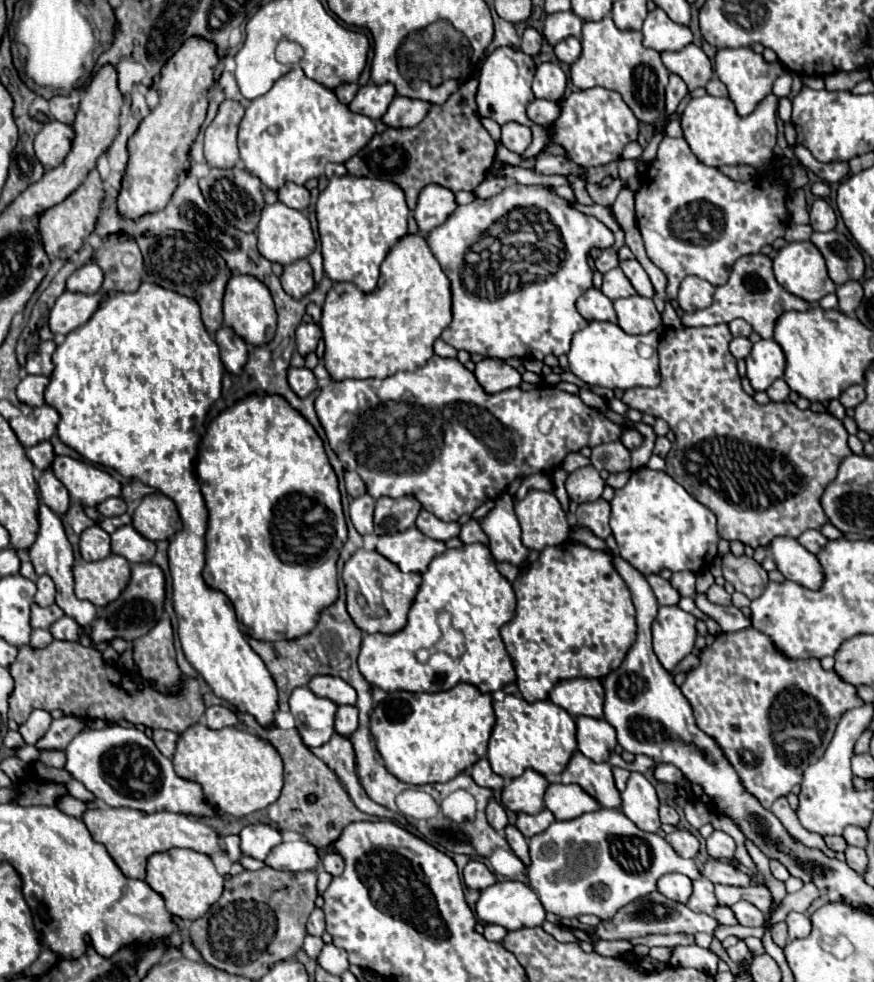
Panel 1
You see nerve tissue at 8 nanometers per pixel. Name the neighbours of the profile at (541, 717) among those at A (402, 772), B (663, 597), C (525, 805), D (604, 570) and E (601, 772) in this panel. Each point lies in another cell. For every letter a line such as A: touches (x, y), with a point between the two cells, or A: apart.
A: touches (492, 729)
B: apart
C: touches (528, 769)
D: touches (530, 701)
E: touches (567, 763)

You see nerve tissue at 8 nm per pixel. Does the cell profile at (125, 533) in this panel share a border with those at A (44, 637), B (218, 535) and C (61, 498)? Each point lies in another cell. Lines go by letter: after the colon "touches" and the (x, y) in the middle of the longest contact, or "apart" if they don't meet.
A: apart
B: apart
C: apart

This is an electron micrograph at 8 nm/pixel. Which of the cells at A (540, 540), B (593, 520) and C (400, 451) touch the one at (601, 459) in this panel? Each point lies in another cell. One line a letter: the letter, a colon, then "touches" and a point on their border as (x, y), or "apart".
A: apart
B: apart
C: touches (604, 443)

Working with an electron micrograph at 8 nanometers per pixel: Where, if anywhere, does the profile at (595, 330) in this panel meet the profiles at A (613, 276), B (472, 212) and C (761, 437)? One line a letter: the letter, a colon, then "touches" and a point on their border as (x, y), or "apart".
A: apart
B: touches (572, 337)
C: touches (658, 368)

